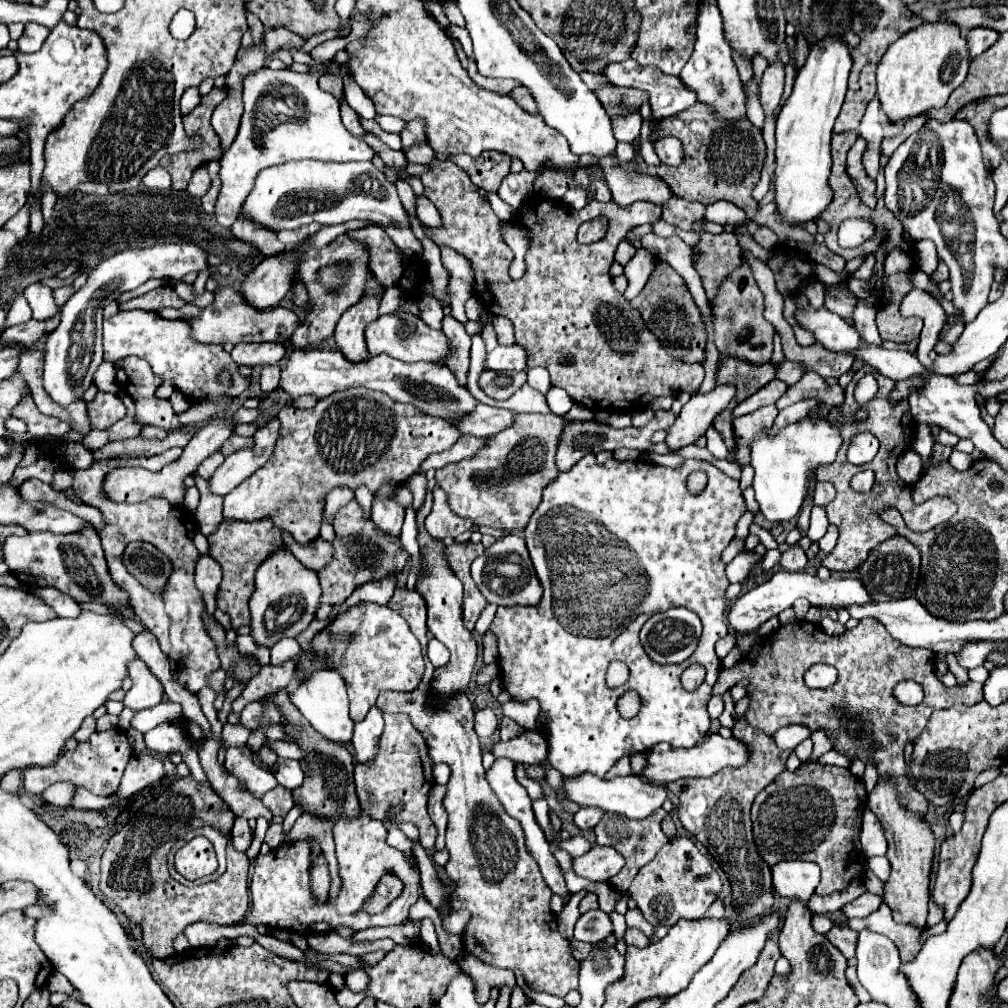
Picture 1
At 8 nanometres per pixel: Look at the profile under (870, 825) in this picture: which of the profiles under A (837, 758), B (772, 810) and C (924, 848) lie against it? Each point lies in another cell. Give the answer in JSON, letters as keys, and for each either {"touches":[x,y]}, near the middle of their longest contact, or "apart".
{"A":"apart","B":{"touches":[859,832]},"C":{"touches":[883,828]}}

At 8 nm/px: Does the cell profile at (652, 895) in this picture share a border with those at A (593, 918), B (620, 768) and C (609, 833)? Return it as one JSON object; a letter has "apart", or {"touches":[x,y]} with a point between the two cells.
{"A":"apart","B":"apart","C":{"touches":[647,863]}}

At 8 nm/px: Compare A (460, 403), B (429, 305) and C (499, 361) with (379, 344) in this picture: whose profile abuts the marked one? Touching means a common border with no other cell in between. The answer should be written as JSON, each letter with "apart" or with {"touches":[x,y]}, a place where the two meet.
{"A":{"touches":[403,360]},"B":{"touches":[428,325]},"C":"apart"}

